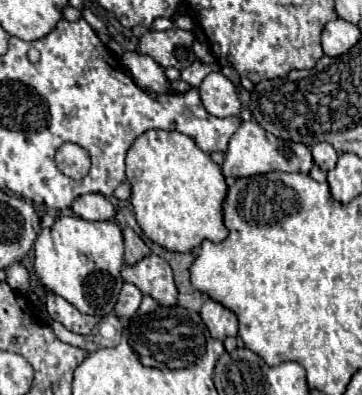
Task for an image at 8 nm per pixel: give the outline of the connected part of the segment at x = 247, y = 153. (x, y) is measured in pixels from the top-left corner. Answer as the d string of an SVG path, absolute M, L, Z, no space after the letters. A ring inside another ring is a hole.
M250 120L250 122L242 122L240 128L236 130L236 134L230 138L222 172L224 172L224 176L234 176L234 178L266 174L266 172L272 172L272 170L308 174L312 166L314 166L314 162L312 162L312 154L310 154L308 146L304 146L304 144L284 144L276 136L268 134L264 128L256 126L256 122Z

